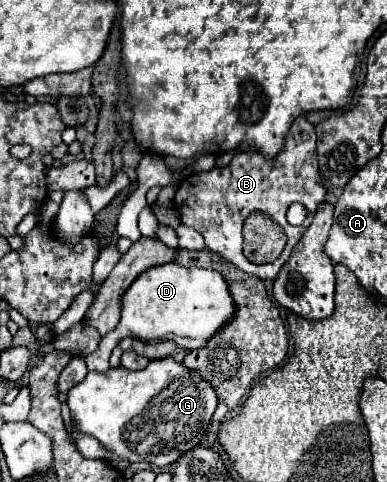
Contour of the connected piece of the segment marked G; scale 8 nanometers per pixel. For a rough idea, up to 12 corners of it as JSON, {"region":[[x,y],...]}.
{"region":[[174,358],[88,372],[68,392],[82,434],[170,466],[218,396]]}

